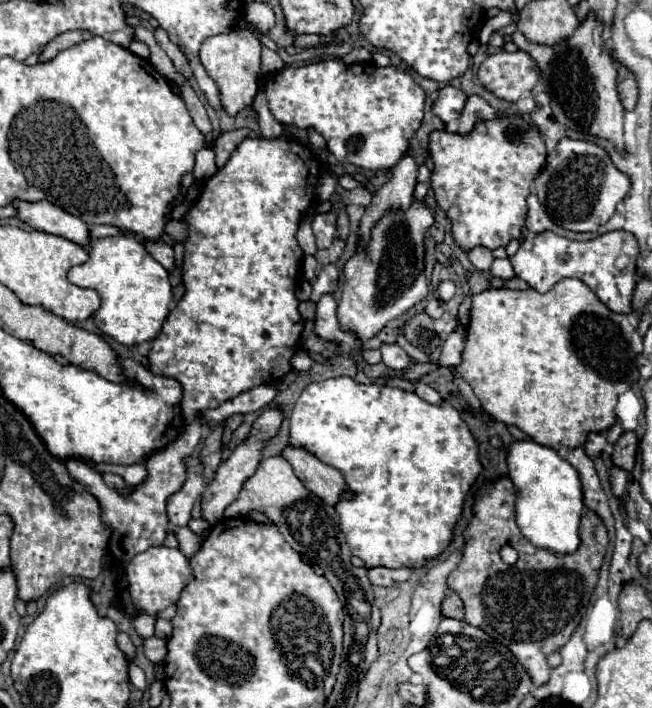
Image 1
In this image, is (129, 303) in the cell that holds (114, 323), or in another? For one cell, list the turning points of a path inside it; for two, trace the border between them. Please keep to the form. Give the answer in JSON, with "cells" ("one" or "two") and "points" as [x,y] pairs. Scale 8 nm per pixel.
{"cells":"one","points":[[108,318],[115,313]]}

